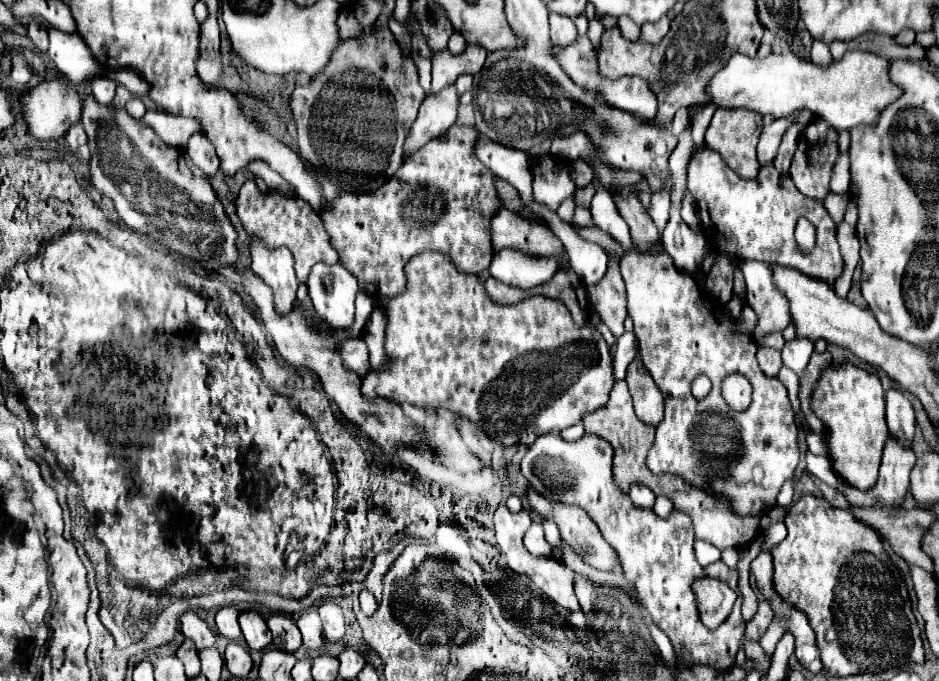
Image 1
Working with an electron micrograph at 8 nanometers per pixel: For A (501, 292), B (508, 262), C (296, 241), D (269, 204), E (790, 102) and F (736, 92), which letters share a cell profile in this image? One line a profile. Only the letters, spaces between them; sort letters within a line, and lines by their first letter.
A
B
C D
E F

